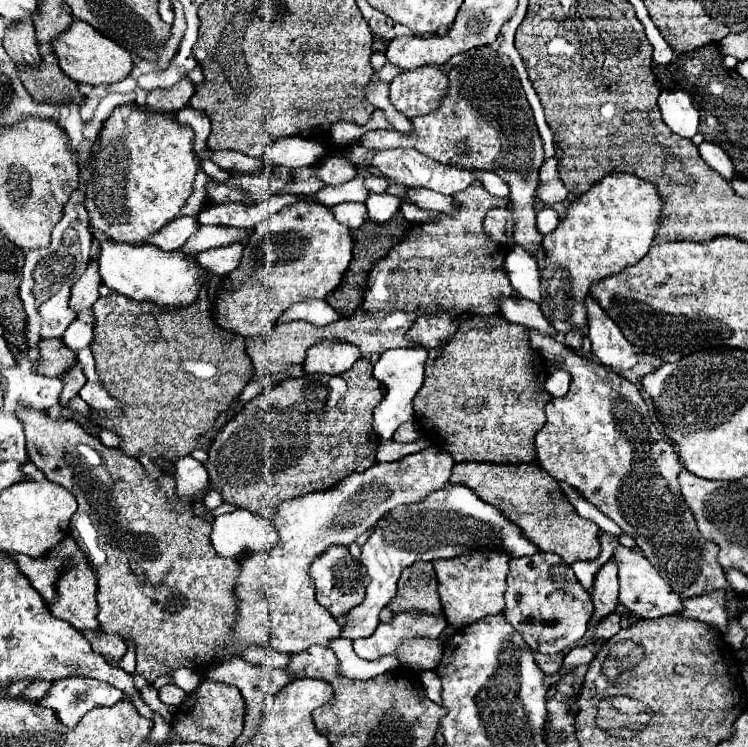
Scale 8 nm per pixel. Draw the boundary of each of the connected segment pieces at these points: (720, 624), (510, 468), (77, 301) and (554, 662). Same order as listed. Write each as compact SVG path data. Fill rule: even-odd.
M718 589L708 595L682 599L680 615L686 619L702 621L702 623L710 625L712 629L716 629L718 633L726 633L728 621L730 621L730 615L726 609L726 591Z
M464 461L452 467L450 483L470 487L480 499L492 503L504 511L504 515L520 525L524 535L540 545L540 551L552 551L560 555L568 565L574 561L590 561L600 553L598 525L580 517L574 507L562 499L562 491L556 479L548 475L538 463L476 463Z
M96 259L90 261L86 273L72 285L72 295L70 295L70 303L72 309L82 315L84 311L92 309L94 301L100 297L98 295L98 287L100 287L100 275L98 275L98 267L96 267Z
M556 653L556 655L536 655L536 663L542 667L542 671L546 673L546 675L554 675L558 669L560 669L560 665L562 665L562 659L564 659L564 655L562 653Z

